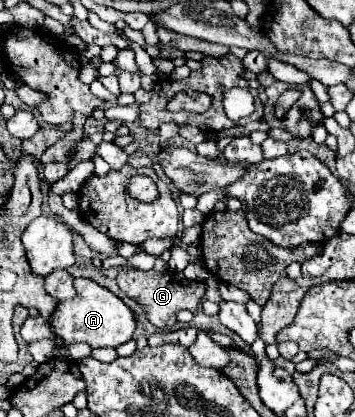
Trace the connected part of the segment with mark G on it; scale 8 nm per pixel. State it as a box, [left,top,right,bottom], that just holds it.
[117,268,205,328]

